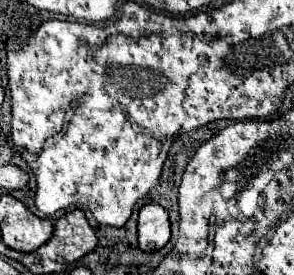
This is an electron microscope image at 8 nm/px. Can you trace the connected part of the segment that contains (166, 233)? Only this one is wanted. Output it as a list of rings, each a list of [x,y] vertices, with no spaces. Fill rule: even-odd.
[[[159,203],[143,205],[139,211],[139,247],[143,251],[157,251],[171,239],[169,213]]]

